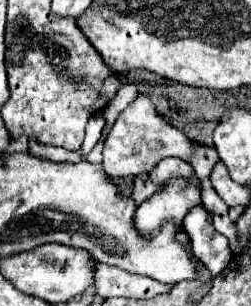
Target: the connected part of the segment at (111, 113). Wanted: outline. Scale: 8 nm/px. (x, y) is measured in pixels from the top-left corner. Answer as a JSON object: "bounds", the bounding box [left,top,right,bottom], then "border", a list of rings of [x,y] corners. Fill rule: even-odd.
{"bounds":[102,83,137,136],"border":[[[127,83],[127,85],[123,85],[123,87],[119,89],[117,97],[107,105],[107,109],[105,109],[105,113],[103,113],[103,117],[105,117],[105,128],[102,134],[105,136],[109,134],[115,123],[115,119],[117,119],[117,115],[119,115],[135,97],[137,97],[137,87],[131,85],[131,83]]]}

